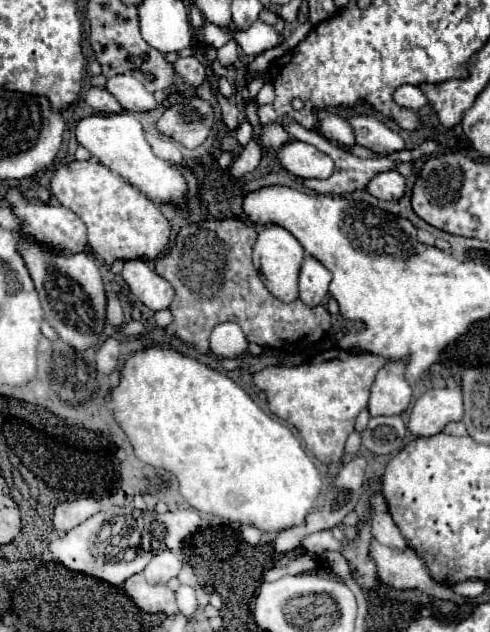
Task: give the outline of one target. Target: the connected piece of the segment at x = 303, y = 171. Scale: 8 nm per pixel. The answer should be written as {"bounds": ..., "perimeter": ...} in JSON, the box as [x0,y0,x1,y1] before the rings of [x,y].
{"bounds":[277,141,335,179],"perimeter":[[[289,141],[277,153],[279,163],[301,179],[327,179],[331,177],[335,163],[329,155],[303,141]]]}

